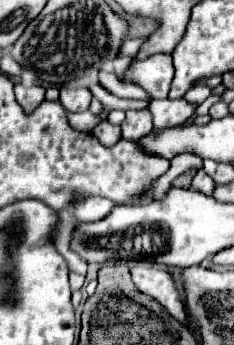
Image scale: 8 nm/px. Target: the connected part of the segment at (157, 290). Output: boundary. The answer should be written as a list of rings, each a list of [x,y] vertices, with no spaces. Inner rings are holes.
[[[140,260],[138,264],[131,268],[131,278],[133,284],[139,288],[139,292],[153,296],[163,308],[179,320],[183,326],[187,326],[187,316],[185,316],[185,306],[179,298],[179,292],[175,288],[175,282],[171,274],[165,270],[155,268],[155,264],[149,260]]]

